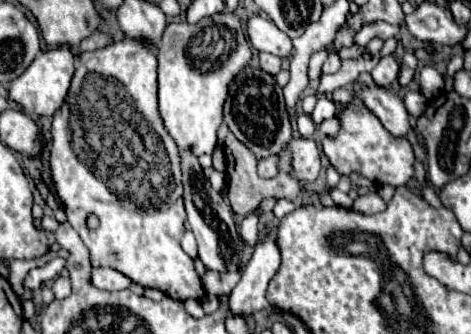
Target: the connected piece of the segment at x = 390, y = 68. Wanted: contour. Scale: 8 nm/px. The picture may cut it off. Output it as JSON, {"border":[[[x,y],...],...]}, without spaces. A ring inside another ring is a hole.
{"border":[[[385,55],[379,59],[379,63],[375,65],[375,69],[371,71],[373,81],[381,87],[389,87],[397,75],[399,75],[399,63],[393,59],[393,55]]]}

